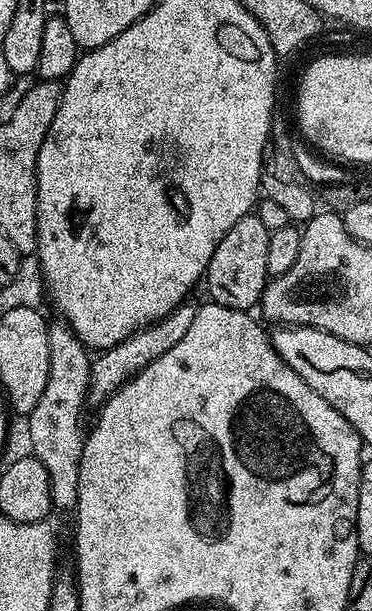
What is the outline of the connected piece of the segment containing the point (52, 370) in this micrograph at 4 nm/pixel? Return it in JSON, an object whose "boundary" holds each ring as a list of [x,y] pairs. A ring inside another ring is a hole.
{"boundary":[[[65,321],[51,322],[48,333],[48,381],[36,409],[32,409],[25,420],[30,434],[30,447],[35,459],[48,469],[48,481],[52,485],[52,501],[57,510],[77,508],[80,485],[80,457],[84,442],[82,410],[88,407],[90,393],[91,352],[78,340],[78,334]]]}

